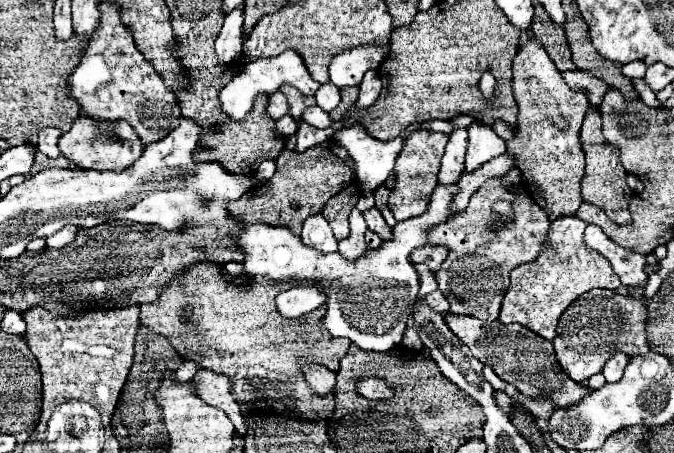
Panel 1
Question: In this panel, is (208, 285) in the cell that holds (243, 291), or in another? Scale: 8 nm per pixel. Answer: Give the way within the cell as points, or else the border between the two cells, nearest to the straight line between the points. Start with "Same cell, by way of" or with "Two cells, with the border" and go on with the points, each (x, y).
Same cell, by way of (222, 299)

